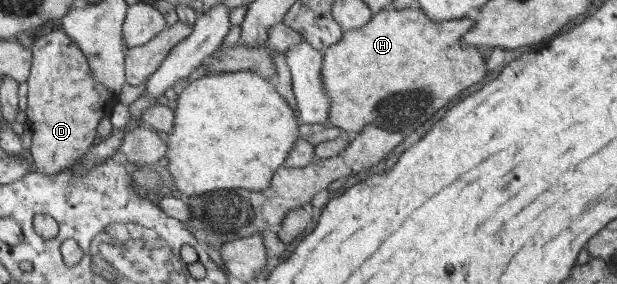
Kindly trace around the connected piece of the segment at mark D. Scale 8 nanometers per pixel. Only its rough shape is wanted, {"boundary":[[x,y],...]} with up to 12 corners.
{"boundary":[[63,30],[39,37],[26,114],[35,173],[88,152],[108,90]]}

